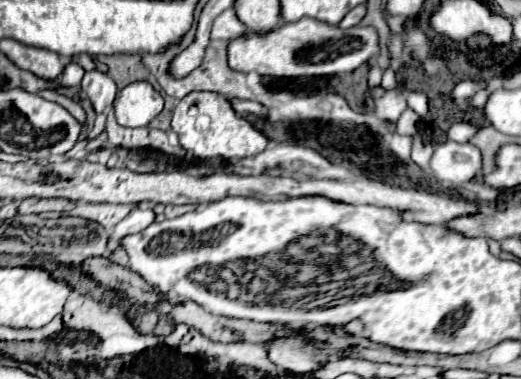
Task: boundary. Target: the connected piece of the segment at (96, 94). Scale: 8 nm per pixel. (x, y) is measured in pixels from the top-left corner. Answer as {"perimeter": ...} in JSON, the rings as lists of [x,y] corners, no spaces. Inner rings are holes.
{"perimeter":[[[98,70],[86,72],[80,86],[82,86],[82,92],[90,98],[96,114],[100,114],[106,106],[112,106],[116,92],[118,92],[114,80],[108,74],[98,72]]]}

